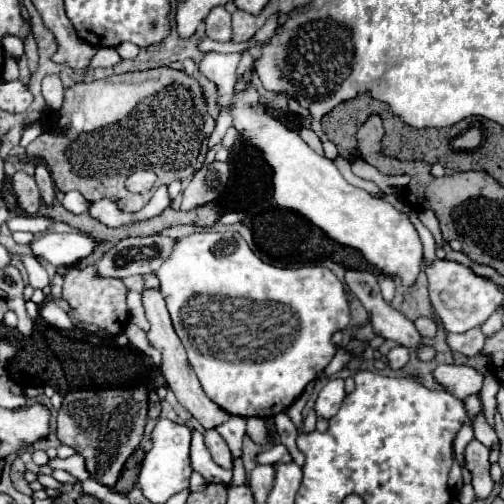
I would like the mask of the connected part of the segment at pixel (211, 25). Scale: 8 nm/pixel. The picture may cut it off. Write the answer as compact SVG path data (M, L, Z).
M223 7L211 9L205 17L205 33L209 39L215 41L229 41L231 39L231 15Z

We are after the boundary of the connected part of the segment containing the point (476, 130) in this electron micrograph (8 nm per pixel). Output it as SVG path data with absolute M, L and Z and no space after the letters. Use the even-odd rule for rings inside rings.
M471 127L464 133L459 135L457 139L453 140L452 146L457 150L467 151L473 150L477 147L477 135L478 135L478 147L483 141L483 127Z

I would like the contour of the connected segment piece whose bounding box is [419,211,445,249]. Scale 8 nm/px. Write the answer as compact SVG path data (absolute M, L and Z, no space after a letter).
M421 211L421 213L419 213L419 219L421 219L421 223L423 223L429 231L431 231L431 235L433 235L433 239L435 239L437 249L441 249L441 247L445 245L445 241L443 241L443 237L441 237L441 231L439 231L439 221L435 219L433 211Z

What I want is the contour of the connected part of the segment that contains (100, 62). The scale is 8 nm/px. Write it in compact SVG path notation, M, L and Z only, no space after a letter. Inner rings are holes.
M99 47L95 57L91 57L91 63L89 67L95 69L95 67L113 67L121 61L121 57L117 55L117 51L113 47Z

